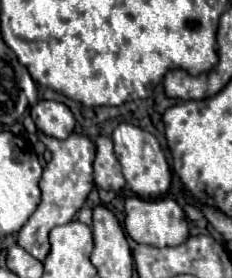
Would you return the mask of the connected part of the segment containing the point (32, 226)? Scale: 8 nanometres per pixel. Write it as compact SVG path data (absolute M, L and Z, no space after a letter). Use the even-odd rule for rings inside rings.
M36 132L28 135L27 139L33 145L36 141L43 142L51 150L53 158L45 166L45 172L39 180L41 202L39 202L37 210L29 216L27 224L19 230L17 244L21 248L25 248L39 262L45 262L45 258L51 250L51 244L49 244L51 228L55 228L57 224L67 224L81 210L81 206L87 200L87 194L93 188L93 168L91 168L91 164L93 164L93 158L95 158L95 146L89 138L77 136L77 134L71 134L65 140L57 140L57 138L51 138L51 136Z

